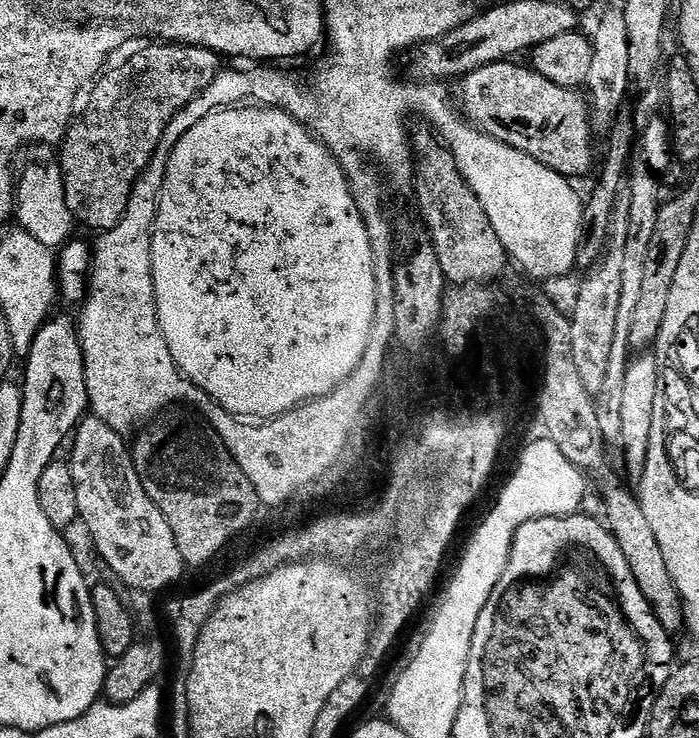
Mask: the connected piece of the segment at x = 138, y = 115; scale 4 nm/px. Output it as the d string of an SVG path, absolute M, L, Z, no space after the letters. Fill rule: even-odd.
M152 43L156 44L148 44L130 53L125 60L118 61L113 68L108 66L101 71L87 93L88 105L85 108L83 105L82 114L73 119L59 149L58 167L63 172L66 204L83 227L85 224L88 228L107 230L122 222L126 206L130 206L130 194L154 158L162 142L162 134L166 134L166 126L170 126L178 110L194 102L194 98L198 98L198 94L202 94L202 90L206 90L206 86L210 86L210 82L214 82L214 78L221 72L221 57L200 45Z

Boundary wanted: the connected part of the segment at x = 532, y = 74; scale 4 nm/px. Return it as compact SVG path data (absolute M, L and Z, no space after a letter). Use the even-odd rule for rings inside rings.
M497 60L494 64L486 64L468 73L467 76L463 77L459 81L460 84L460 100L459 103L462 105L462 112L469 121L475 122L480 131L484 132L488 136L493 136L495 140L500 140L504 144L508 144L511 148L517 148L522 150L526 154L530 154L530 158L534 158L538 162L542 162L548 168L554 169L554 171L560 173L562 176L569 178L577 178L588 167L592 164L592 134L594 134L594 127L592 123L592 117L590 115L590 104L583 95L579 96L580 92L575 88L567 88L566 86L556 85L554 82L550 81L548 78L543 77L542 74L535 71L531 66L525 66L516 64L520 62L509 62L508 60Z

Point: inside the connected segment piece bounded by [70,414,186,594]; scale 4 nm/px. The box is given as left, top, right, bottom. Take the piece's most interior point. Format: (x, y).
(136, 539)

